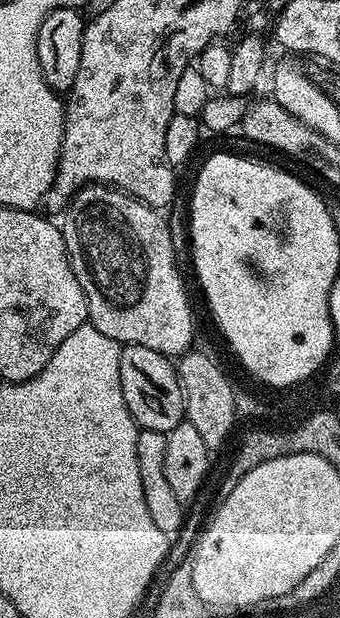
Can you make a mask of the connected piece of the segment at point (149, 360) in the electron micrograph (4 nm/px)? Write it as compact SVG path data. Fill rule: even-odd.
M126 345L119 353L119 368L121 369L121 393L125 397L125 405L142 430L166 433L184 422L187 406L183 400L183 386L179 380L176 364L168 356L157 353L157 349L145 349L145 345Z

